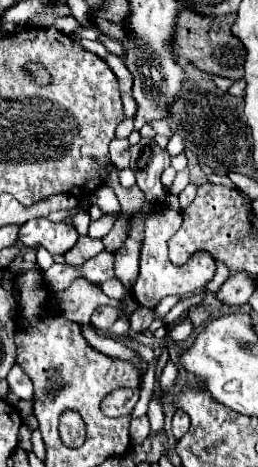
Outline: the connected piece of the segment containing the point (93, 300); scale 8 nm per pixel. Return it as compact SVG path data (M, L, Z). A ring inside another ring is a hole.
M86 279L74 281L66 291L60 293L60 307L62 315L68 319L88 325L88 317L100 307L100 305L112 305L122 309L122 301L106 297L98 287L92 287Z

